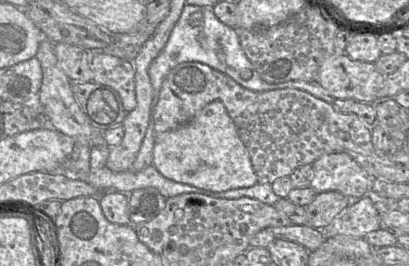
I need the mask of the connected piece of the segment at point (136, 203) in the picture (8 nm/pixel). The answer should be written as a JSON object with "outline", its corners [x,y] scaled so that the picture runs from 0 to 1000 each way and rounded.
{"outline":[[[379,707],[333,711],[313,729],[315,831],[337,846],[374,823],[406,767],[406,744]]]}

